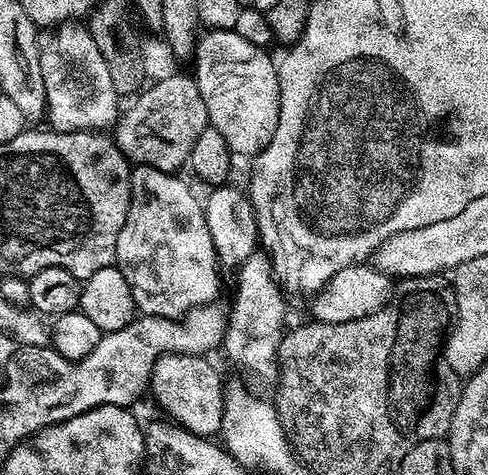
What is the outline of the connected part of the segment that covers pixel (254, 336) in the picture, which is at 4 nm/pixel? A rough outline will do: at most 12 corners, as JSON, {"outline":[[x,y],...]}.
{"outline":[[266,254],[237,274],[225,355],[276,380],[286,330],[282,290]]}

